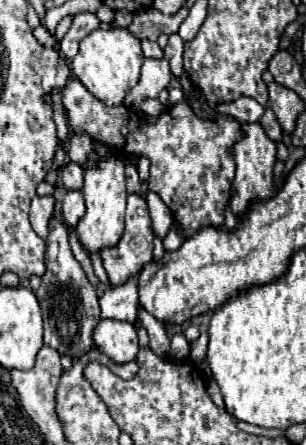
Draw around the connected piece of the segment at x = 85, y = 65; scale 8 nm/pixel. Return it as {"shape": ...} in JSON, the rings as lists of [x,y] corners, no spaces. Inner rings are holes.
{"shape":[[[95,29],[81,41],[79,53],[71,61],[71,71],[99,101],[107,105],[121,105],[127,91],[131,91],[139,81],[143,59],[141,41],[127,29]]]}

